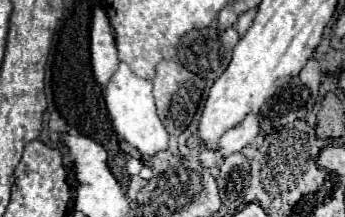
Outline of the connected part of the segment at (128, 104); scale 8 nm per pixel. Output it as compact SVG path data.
M119 64L119 70L113 74L107 90L105 90L105 104L109 110L109 118L113 128L119 136L123 136L131 146L135 146L143 158L151 160L157 152L167 150L169 134L157 116L155 98L153 98L153 84L149 80L137 78L127 64Z

